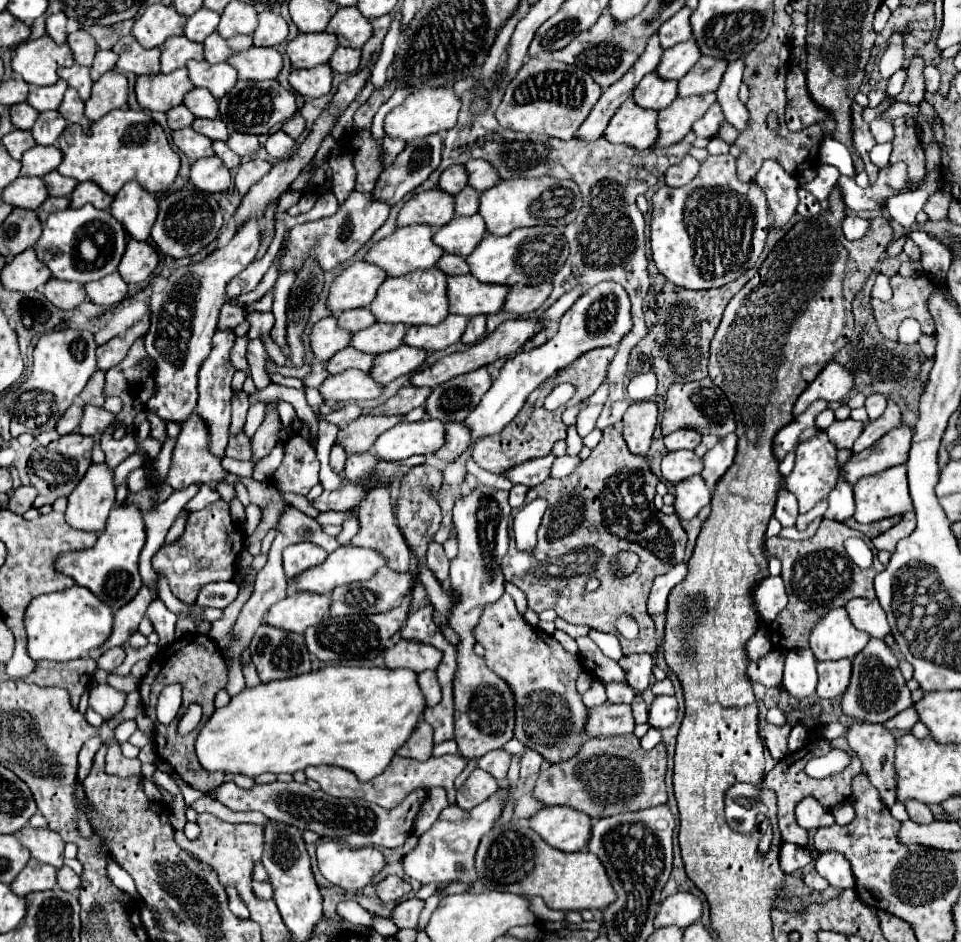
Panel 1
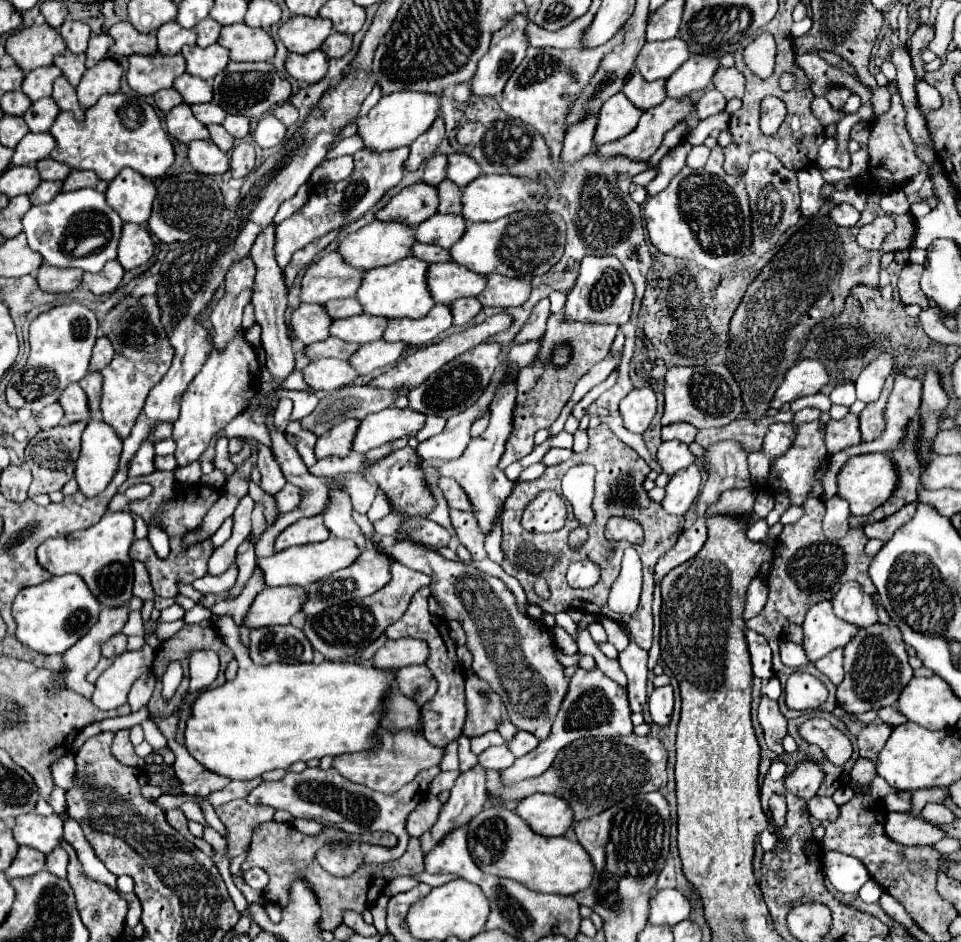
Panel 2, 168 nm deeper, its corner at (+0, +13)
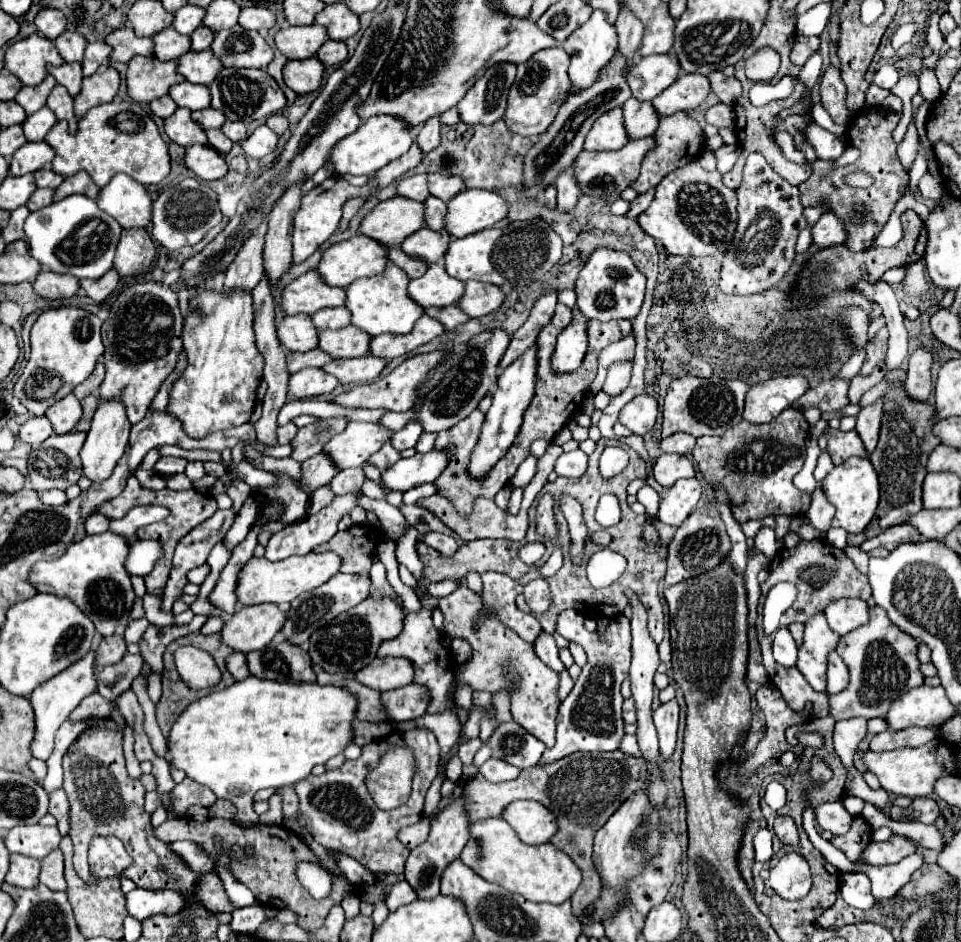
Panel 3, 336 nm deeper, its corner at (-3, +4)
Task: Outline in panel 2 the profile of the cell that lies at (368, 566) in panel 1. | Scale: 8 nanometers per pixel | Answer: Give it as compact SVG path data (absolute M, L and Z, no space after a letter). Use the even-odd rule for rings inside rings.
M330 536L328 540L318 542L318 544L306 544L306 546L302 544L302 546L294 546L294 548L276 552L274 556L258 558L256 564L264 572L266 586L302 586L302 588L306 588L310 582L322 580L322 578L330 576L332 572L354 564L358 554L360 554L360 550L356 548L356 544L352 540Z

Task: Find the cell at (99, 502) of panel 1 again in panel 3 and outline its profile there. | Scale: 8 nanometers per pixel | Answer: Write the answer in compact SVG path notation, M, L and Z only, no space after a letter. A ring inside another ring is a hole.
M105 401L99 405L99 409L95 411L95 417L91 421L91 429L87 433L87 439L85 439L85 445L81 449L81 461L83 461L83 475L93 481L93 483L99 483L99 481L105 481L117 461L121 459L121 455L125 453L125 447L127 447L127 439L129 439L129 421L125 417L125 409L121 407L121 403L117 401Z

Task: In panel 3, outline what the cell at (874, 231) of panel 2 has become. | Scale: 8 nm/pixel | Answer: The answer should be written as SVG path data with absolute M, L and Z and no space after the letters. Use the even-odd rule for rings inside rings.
M865 107L863 111L865 113L859 113L851 119L847 129L847 143L861 149L861 157L853 165L847 165L835 171L831 171L831 163L817 161L813 165L815 167L813 177L799 185L801 203L805 208L816 207L821 205L821 201L827 201L833 213L849 211L845 221L849 225L849 241L845 245L851 251L865 251L873 247L877 235L885 227L891 211L895 209L897 201L905 195L905 187L909 185L909 175L897 159L897 153L895 153L897 145L893 141L893 131L901 119L901 113L893 113L883 107ZM851 171L867 173L873 179L873 183L869 187L853 187L845 183L845 175Z

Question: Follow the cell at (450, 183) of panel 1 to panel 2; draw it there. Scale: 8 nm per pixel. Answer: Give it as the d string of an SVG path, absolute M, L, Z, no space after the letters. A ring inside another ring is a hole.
M436 154L426 162L422 182L430 184L430 186L436 186L436 184L442 182L442 178L446 178L446 156Z

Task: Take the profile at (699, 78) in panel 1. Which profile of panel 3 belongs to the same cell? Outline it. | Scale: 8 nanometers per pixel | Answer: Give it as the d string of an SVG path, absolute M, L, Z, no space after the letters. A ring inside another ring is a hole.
M683 73L669 89L665 89L665 93L659 93L659 97L653 99L653 107L657 109L659 115L693 111L703 103L709 91L711 85L705 75Z

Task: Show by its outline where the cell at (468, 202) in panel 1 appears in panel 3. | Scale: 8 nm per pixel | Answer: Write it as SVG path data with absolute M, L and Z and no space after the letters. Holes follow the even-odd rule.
M427 197L425 199L425 221L427 227L433 231L441 231L445 227L445 215L447 215L447 203L439 197Z

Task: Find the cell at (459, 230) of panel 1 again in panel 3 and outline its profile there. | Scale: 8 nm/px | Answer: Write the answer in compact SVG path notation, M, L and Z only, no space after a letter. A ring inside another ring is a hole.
M423 227L415 231L409 239L403 241L403 251L409 257L423 259L425 263L435 263L437 259L443 259L449 247L449 233L447 231L433 231L429 227Z

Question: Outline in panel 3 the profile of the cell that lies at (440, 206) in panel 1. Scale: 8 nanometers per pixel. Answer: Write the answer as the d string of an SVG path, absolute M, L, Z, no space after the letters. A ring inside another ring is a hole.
M401 195L381 201L361 221L361 233L387 247L401 245L421 227L425 227L425 205Z

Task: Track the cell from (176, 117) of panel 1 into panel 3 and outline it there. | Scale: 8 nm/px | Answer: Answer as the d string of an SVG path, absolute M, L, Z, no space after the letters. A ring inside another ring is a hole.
M165 95L165 97L161 97L161 99L155 99L155 101L151 103L151 111L153 111L157 117L163 117L163 119L167 119L169 115L173 115L175 109L177 109L177 105L175 105L175 101L173 101L169 95Z

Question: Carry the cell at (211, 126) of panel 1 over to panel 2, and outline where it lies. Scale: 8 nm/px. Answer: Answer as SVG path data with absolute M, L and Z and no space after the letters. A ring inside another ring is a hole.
M214 102L192 104L190 108L202 124L222 124L222 120L226 118L226 112L222 108L218 108L218 104L214 104Z

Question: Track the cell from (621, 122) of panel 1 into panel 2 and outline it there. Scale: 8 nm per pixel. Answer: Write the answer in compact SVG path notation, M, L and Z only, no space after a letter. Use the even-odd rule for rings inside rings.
M622 92L618 96L612 96L598 112L594 144L612 142L630 134L636 128L640 116L642 116L642 110L634 108L634 104Z

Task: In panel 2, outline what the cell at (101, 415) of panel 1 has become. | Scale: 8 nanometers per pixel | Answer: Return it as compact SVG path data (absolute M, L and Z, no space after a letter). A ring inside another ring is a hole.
M70 384L58 402L64 408L64 418L68 422L78 422L78 420L88 420L88 400L84 390L78 384Z

